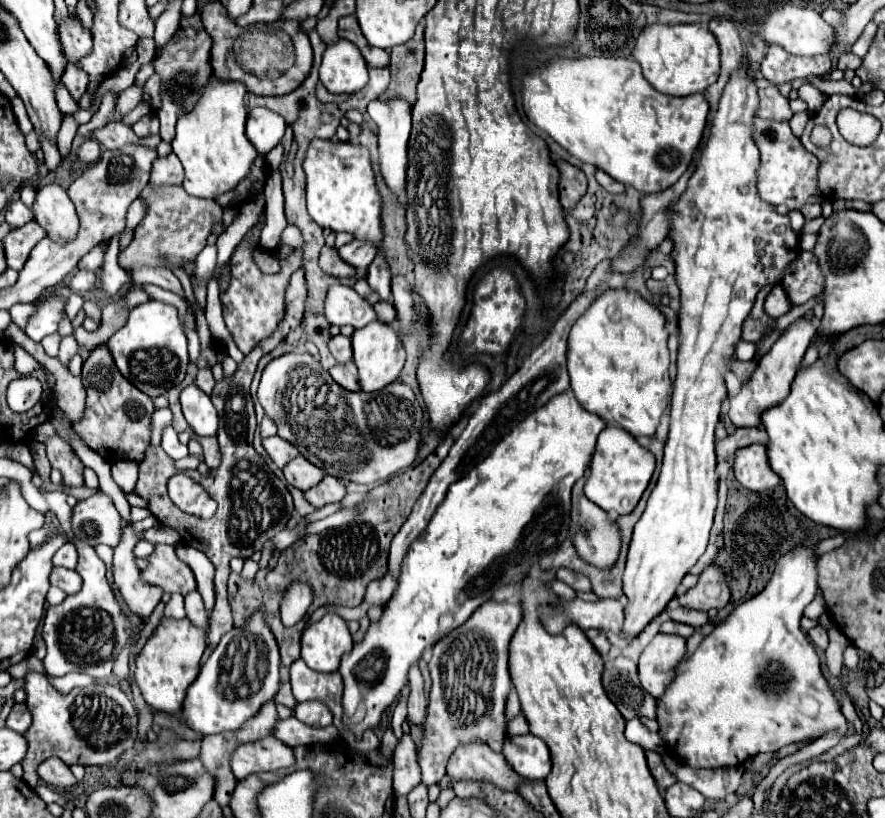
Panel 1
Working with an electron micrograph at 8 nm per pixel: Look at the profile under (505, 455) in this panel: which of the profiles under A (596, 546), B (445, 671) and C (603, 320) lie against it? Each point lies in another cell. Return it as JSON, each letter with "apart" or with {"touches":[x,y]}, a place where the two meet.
{"A":{"touches":[571,502]},"B":{"touches":[460,625]},"C":{"touches":[584,408]}}

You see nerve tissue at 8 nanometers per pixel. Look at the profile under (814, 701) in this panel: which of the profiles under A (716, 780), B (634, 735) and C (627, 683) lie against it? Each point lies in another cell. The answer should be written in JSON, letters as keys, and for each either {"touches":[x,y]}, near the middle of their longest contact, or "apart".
{"A":{"touches":[711,768]},"B":{"touches":[662,738]},"C":{"touches":[655,709]}}

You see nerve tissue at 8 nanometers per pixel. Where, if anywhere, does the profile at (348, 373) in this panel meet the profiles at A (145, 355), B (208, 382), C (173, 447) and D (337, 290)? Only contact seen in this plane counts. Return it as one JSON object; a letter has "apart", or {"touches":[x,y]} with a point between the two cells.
{"A":"apart","B":"apart","C":"apart","D":"apart"}

